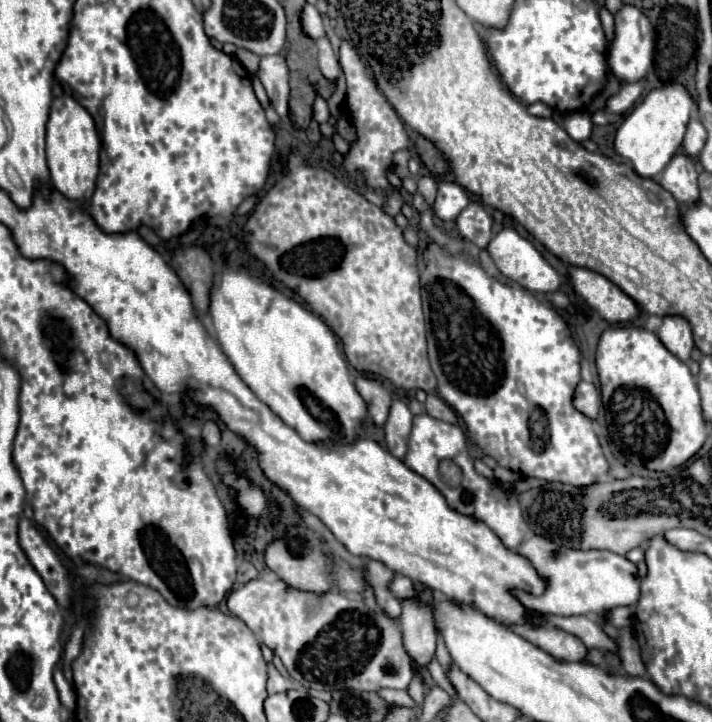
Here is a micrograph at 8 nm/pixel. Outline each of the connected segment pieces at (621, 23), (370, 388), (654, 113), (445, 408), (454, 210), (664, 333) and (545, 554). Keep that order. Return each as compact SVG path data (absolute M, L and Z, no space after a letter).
M624 4L614 14L614 40L612 40L612 46L608 52L608 62L614 70L614 74L626 82L642 80L646 76L648 68L652 66L652 58L654 58L654 30L652 30L648 16L640 8L632 6L632 4Z
M364 376L356 378L356 390L364 398L368 406L368 416L372 418L372 422L376 426L384 426L390 414L390 406L392 406L390 392L380 382L364 378Z
M672 84L658 90L652 90L642 104L638 104L630 116L622 122L614 138L614 152L620 156L640 178L656 178L666 164L672 160L674 152L680 148L686 124L690 120L690 112L694 108L694 100L684 86Z
M428 394L424 406L426 406L426 412L432 418L438 418L438 420L444 420L444 422L450 422L450 424L458 424L456 412L438 394Z
M440 182L434 212L442 220L456 220L456 216L470 204L468 190L456 182Z
M666 316L664 324L658 330L658 338L676 358L680 358L682 362L690 360L694 342L688 320L684 320L682 316Z
M540 534L526 536L516 552L528 558L538 576L546 582L546 590L540 596L534 596L532 592L520 588L510 590L512 596L528 610L556 616L576 616L576 614L592 616L602 614L604 610L612 610L616 606L632 606L638 602L640 578L636 574L636 566L628 562L626 556L600 550L564 548Z

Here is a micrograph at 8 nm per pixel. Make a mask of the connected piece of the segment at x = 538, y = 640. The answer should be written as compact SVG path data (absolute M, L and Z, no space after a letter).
M512 624L508 626L514 634L528 640L530 644L542 648L552 658L560 662L580 662L584 660L586 646L572 634L558 630L558 628L544 628L544 626L528 626L528 624Z

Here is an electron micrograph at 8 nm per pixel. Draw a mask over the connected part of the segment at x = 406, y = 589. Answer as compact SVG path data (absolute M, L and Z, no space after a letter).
M396 576L390 584L390 590L402 600L402 598L410 598L410 596L416 596L416 590L414 590L414 582L406 576Z

